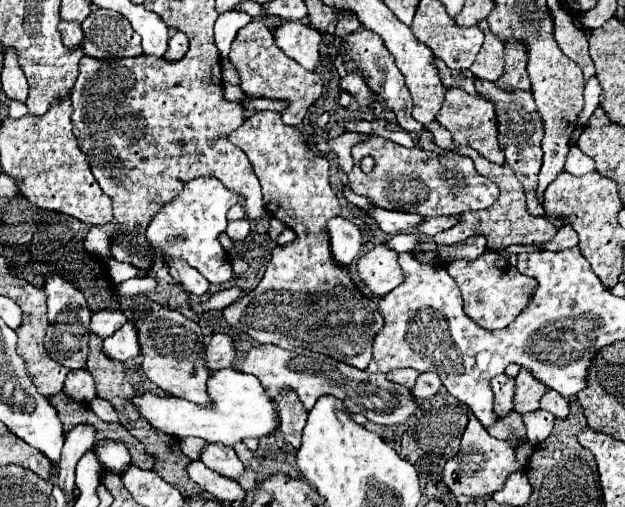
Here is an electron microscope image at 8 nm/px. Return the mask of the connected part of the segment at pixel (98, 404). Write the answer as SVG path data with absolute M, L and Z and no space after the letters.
M96 397L90 402L89 406L101 420L110 423L119 422L115 409L107 400Z

